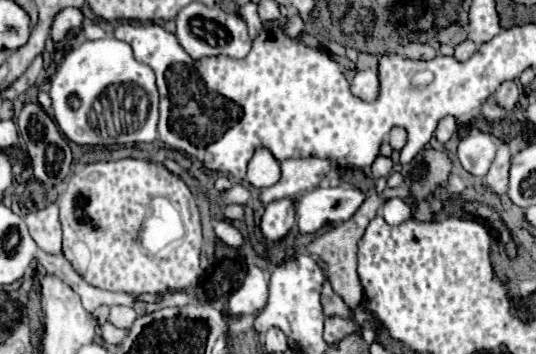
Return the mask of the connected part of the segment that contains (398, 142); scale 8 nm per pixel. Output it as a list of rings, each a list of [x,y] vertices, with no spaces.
[[[392,128],[388,134],[388,142],[394,150],[402,150],[406,144],[406,130],[404,128]]]

